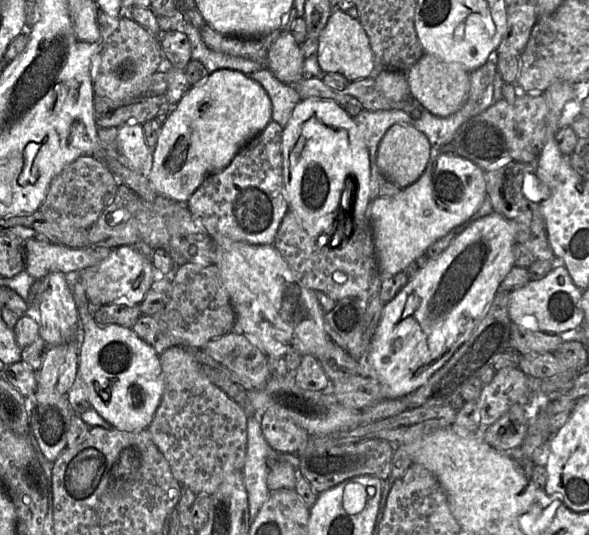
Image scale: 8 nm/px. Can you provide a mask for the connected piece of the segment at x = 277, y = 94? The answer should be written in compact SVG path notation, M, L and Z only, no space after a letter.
M267 67L248 76L260 83L266 90L272 102L272 120L284 128L295 106L302 100L300 94L293 85L278 80Z

